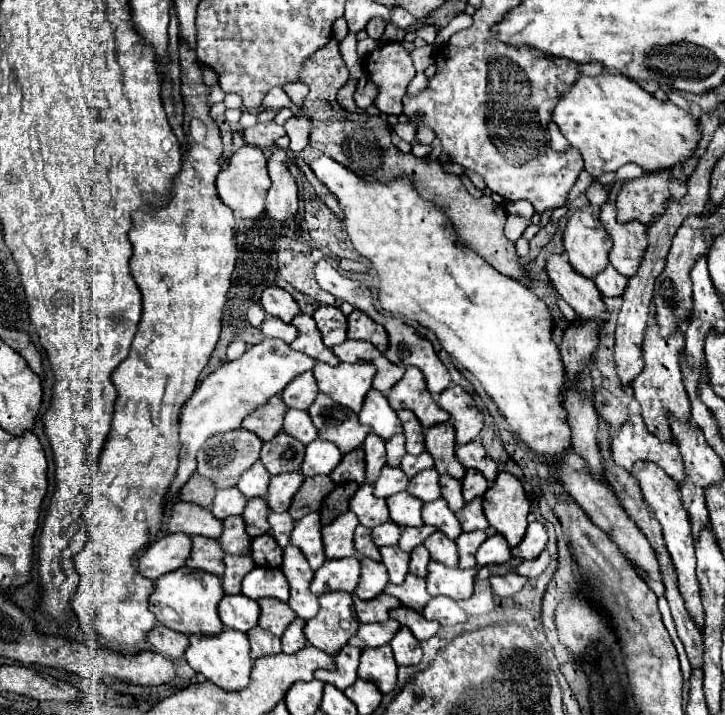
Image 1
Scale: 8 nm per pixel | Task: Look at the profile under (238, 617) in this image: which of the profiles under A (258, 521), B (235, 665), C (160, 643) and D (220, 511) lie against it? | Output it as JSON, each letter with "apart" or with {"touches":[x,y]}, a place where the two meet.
{"A":"apart","B":{"touches":[235,629]},"C":"apart","D":"apart"}

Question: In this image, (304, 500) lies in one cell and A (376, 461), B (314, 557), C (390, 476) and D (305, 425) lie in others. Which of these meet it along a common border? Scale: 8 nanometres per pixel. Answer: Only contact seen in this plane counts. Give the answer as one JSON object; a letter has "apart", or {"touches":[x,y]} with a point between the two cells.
{"A":"apart","B":{"touches":[306,514]},"C":"apart","D":"apart"}

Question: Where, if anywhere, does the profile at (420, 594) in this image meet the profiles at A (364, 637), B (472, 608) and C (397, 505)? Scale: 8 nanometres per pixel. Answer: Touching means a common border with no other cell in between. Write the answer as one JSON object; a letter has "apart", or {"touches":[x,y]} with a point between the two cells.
{"A":"apart","B":"apart","C":"apart"}

